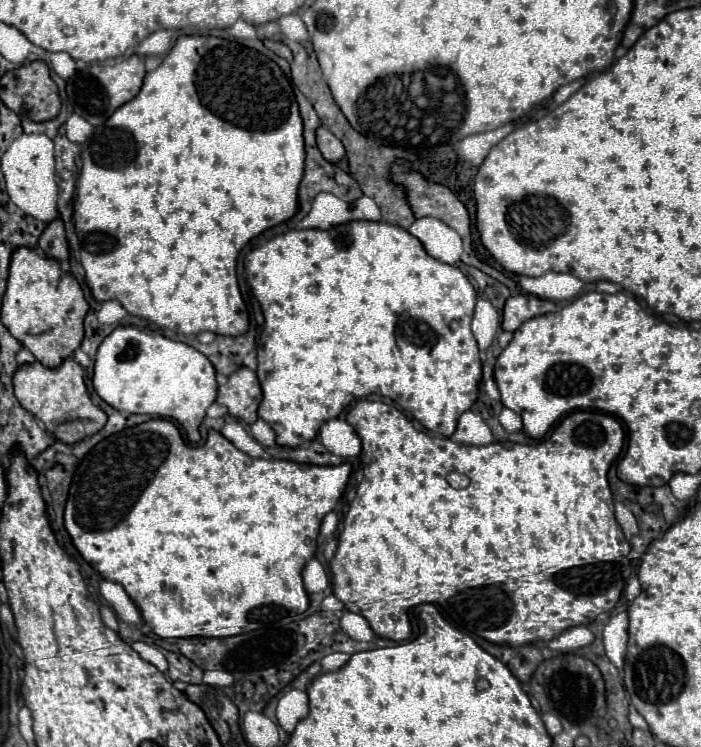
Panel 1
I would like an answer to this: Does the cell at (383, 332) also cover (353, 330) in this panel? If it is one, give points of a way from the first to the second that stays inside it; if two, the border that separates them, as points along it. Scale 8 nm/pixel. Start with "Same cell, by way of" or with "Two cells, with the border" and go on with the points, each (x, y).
Same cell, by way of (368, 328)

